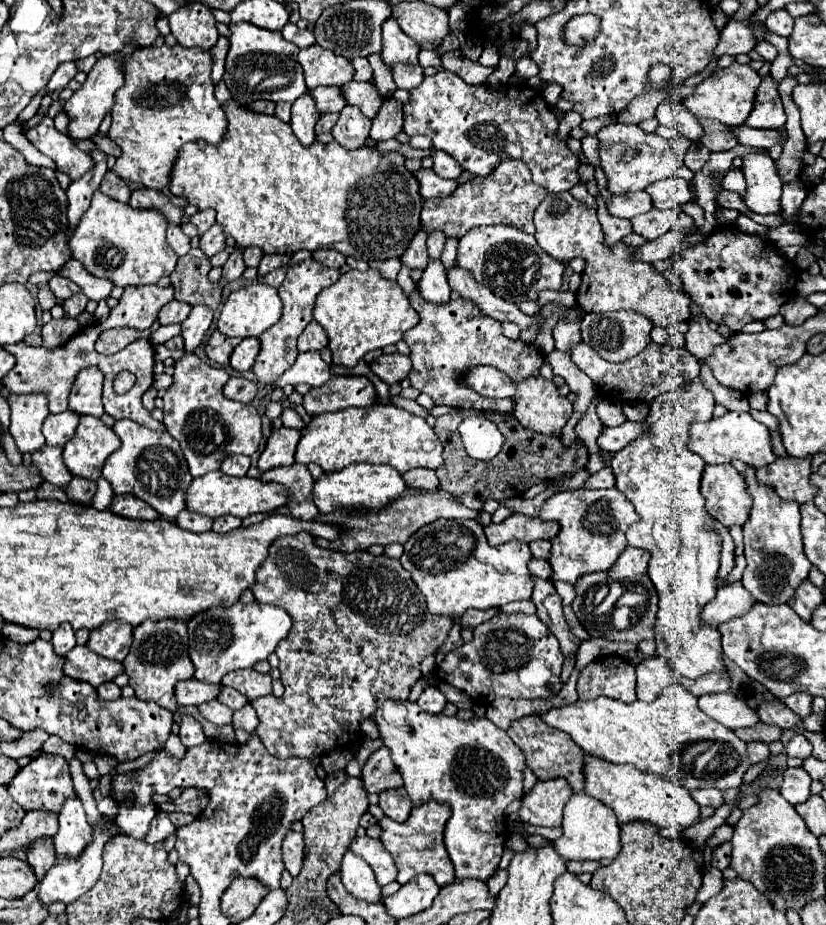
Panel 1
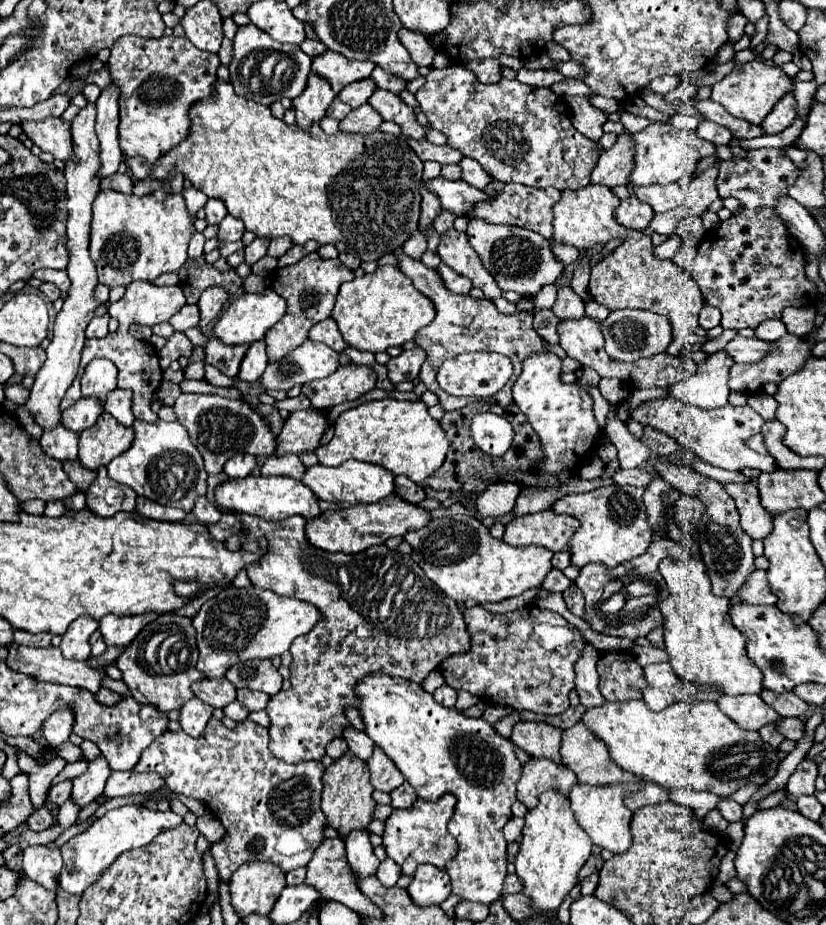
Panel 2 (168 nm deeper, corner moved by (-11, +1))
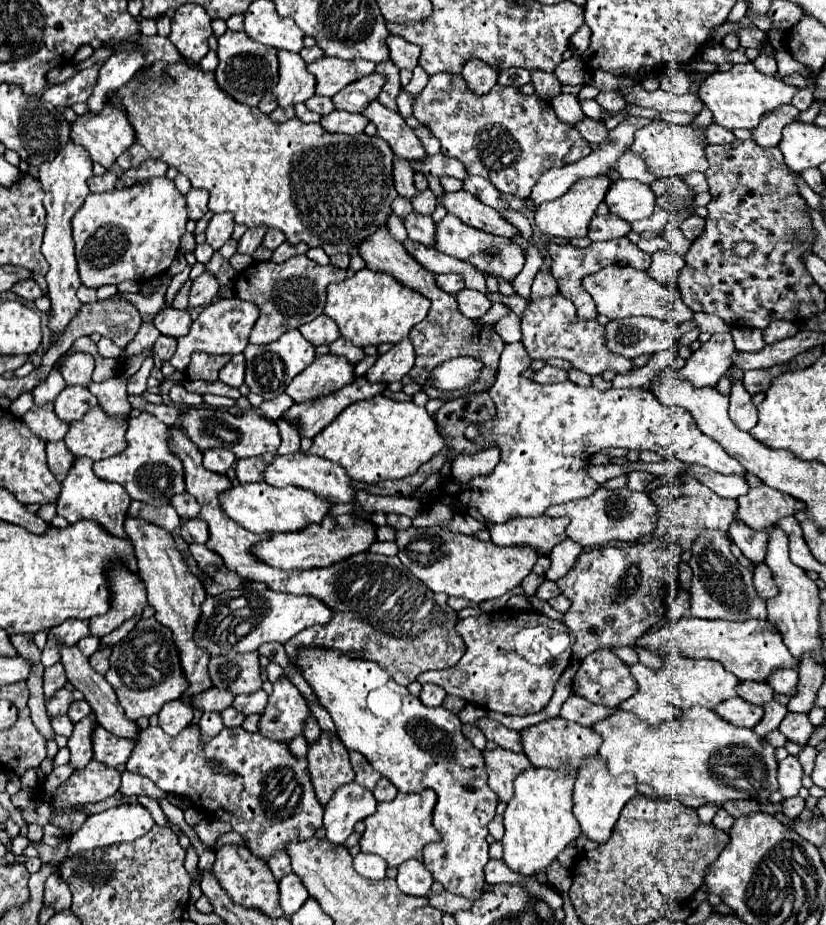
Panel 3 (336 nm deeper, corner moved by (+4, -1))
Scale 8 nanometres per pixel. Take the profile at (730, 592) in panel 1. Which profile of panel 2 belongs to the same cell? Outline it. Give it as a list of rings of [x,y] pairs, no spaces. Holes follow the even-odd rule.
[[[755,571],[749,579],[747,585],[739,591],[739,597],[743,603],[749,605],[775,605],[777,597],[771,593],[771,587],[767,583],[767,571]]]

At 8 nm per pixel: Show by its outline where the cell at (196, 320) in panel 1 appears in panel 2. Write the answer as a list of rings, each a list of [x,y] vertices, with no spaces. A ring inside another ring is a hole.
[[[213,285],[213,287],[203,291],[203,295],[197,303],[201,309],[201,323],[199,323],[201,329],[205,329],[213,319],[217,319],[219,311],[227,299],[229,299],[229,293],[225,289],[221,289],[219,285]]]

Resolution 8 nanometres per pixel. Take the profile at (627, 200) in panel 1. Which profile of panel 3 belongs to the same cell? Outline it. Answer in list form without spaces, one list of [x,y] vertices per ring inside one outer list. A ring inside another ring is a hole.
[[[596,215],[590,223],[590,231],[588,237],[592,241],[610,241],[610,239],[618,239],[618,237],[626,237],[630,231],[630,223],[624,223],[624,219],[620,219],[618,215]]]

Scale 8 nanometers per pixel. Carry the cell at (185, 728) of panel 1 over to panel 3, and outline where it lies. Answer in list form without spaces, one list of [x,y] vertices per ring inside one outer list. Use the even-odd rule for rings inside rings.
[[[170,701],[168,705],[164,705],[160,709],[158,721],[160,721],[160,727],[168,735],[178,735],[184,727],[188,727],[192,723],[192,715],[194,715],[194,709],[188,703]]]

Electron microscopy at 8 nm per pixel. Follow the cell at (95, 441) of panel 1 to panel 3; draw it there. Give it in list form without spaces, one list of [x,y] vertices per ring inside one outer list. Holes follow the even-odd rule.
[[[92,407],[80,421],[70,423],[64,437],[74,457],[100,461],[126,449],[126,421],[108,417],[100,407]]]

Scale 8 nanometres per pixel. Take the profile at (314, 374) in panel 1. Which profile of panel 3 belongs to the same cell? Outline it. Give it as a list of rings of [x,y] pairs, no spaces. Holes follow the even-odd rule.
[[[294,329],[294,331],[286,331],[280,339],[268,345],[260,345],[260,347],[248,345],[244,349],[244,357],[246,357],[246,385],[250,387],[252,393],[258,393],[266,401],[270,401],[272,397],[284,393],[288,383],[316,359],[316,349],[312,347],[312,343],[304,341],[300,331]]]

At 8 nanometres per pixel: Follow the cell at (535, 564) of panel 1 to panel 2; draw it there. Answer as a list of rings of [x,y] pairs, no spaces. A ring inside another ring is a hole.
[[[551,569],[551,573],[549,573],[547,579],[543,581],[543,589],[553,591],[553,593],[563,593],[563,591],[569,589],[571,585],[573,585],[573,581],[567,579],[567,577],[563,575],[563,571],[559,571],[559,569]]]

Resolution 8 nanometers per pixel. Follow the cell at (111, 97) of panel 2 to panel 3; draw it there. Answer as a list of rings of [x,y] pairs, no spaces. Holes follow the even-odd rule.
[[[122,51],[122,53],[114,53],[102,67],[100,67],[100,83],[96,83],[92,95],[88,97],[86,105],[90,113],[102,111],[110,99],[110,95],[114,95],[114,91],[118,91],[120,87],[124,87],[136,73],[138,69],[144,65],[144,53],[136,51]]]

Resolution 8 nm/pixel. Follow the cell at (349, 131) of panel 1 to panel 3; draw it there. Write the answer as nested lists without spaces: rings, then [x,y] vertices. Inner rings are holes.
[[[332,111],[330,115],[324,115],[320,125],[328,133],[348,133],[348,135],[358,135],[364,131],[364,127],[370,121],[360,115],[360,113],[348,113],[348,111]]]

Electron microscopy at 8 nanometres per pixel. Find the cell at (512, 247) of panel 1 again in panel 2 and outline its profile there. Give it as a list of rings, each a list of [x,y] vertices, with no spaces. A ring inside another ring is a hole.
[[[471,219],[467,227],[469,245],[481,257],[483,267],[497,281],[501,291],[515,291],[523,297],[535,297],[543,285],[555,283],[563,273],[563,263],[559,263],[549,247],[549,239],[535,231],[519,229],[513,225],[493,225],[483,219]]]

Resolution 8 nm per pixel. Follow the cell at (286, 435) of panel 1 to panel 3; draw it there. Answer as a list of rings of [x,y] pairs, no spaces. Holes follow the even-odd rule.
[[[356,377],[354,383],[350,383],[348,387],[342,387],[340,391],[328,395],[328,397],[320,397],[316,401],[304,401],[298,405],[292,405],[282,419],[286,419],[292,427],[296,427],[300,437],[310,437],[314,439],[326,425],[330,425],[336,415],[362,399],[372,399],[374,395],[378,395],[380,391],[384,391],[386,385],[382,383],[368,383],[366,377]]]

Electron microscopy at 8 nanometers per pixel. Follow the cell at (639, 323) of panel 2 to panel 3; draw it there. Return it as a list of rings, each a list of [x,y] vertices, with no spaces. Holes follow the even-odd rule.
[[[626,317],[626,319],[614,319],[610,321],[604,329],[606,329],[606,347],[622,357],[634,359],[640,355],[652,355],[658,351],[668,349],[670,345],[676,343],[678,339],[678,331],[676,331],[678,323],[672,319],[654,319],[654,317]]]

